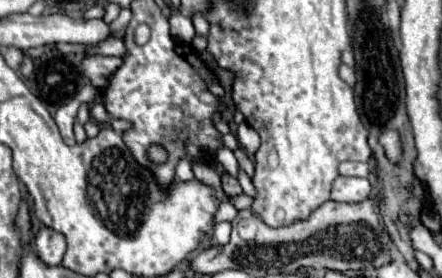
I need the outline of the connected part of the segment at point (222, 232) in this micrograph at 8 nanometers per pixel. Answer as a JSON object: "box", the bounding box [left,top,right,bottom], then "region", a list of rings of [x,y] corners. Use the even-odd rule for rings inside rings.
{"box":[215,223,231,245],"region":[[[231,223],[215,225],[215,241],[217,241],[217,245],[227,245],[229,235],[231,235]]]}

